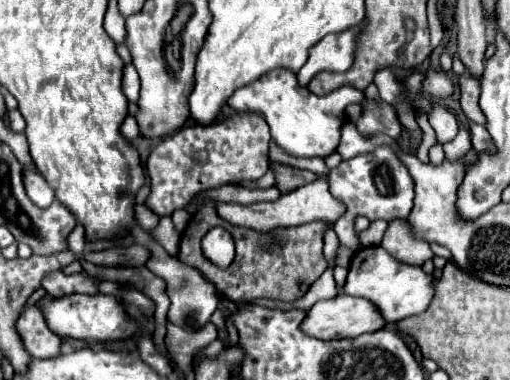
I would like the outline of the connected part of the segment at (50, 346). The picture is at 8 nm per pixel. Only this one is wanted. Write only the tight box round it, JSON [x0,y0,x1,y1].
[17,305,61,357]

